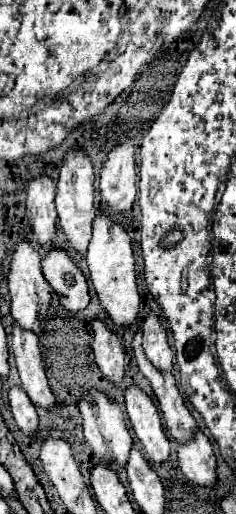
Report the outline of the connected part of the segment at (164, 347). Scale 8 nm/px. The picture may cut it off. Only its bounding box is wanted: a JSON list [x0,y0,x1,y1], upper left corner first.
[142,312,172,370]

